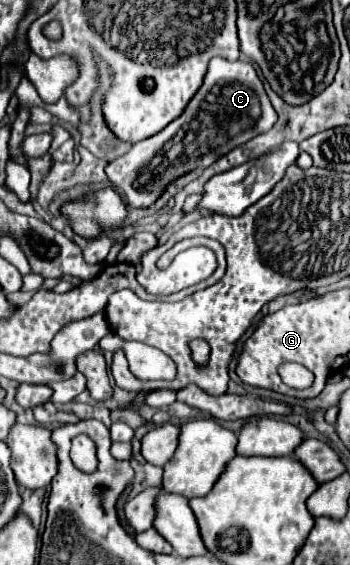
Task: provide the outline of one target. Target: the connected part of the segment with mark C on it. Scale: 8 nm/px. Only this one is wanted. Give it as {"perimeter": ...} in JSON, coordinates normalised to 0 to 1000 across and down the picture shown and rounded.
{"perimeter":[[[609,101],[591,136],[540,179],[529,200],[483,218],[460,235],[386,253],[351,278],[306,288],[300,306],[323,331],[363,349],[363,359],[391,370],[431,366],[477,335],[477,327],[557,299],[603,296],[631,274],[689,260],[711,246],[757,235],[794,211],[751,147],[706,108],[649,108]]]}

